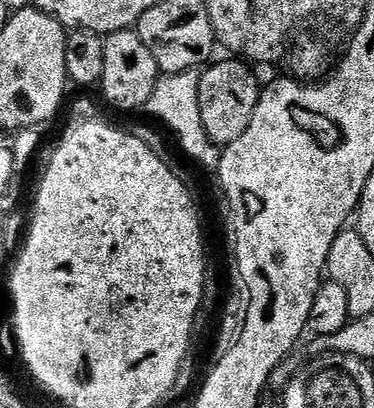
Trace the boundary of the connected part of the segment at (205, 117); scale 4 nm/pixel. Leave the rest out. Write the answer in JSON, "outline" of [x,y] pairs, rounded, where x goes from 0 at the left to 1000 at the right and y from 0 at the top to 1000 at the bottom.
{"outline":[[[610,145],[559,157],[535,179],[535,270],[540,272],[540,311],[551,321],[570,358],[596,360],[626,350],[658,311],[668,311],[668,292],[695,250],[701,199],[674,181],[674,169],[642,145]]]}

